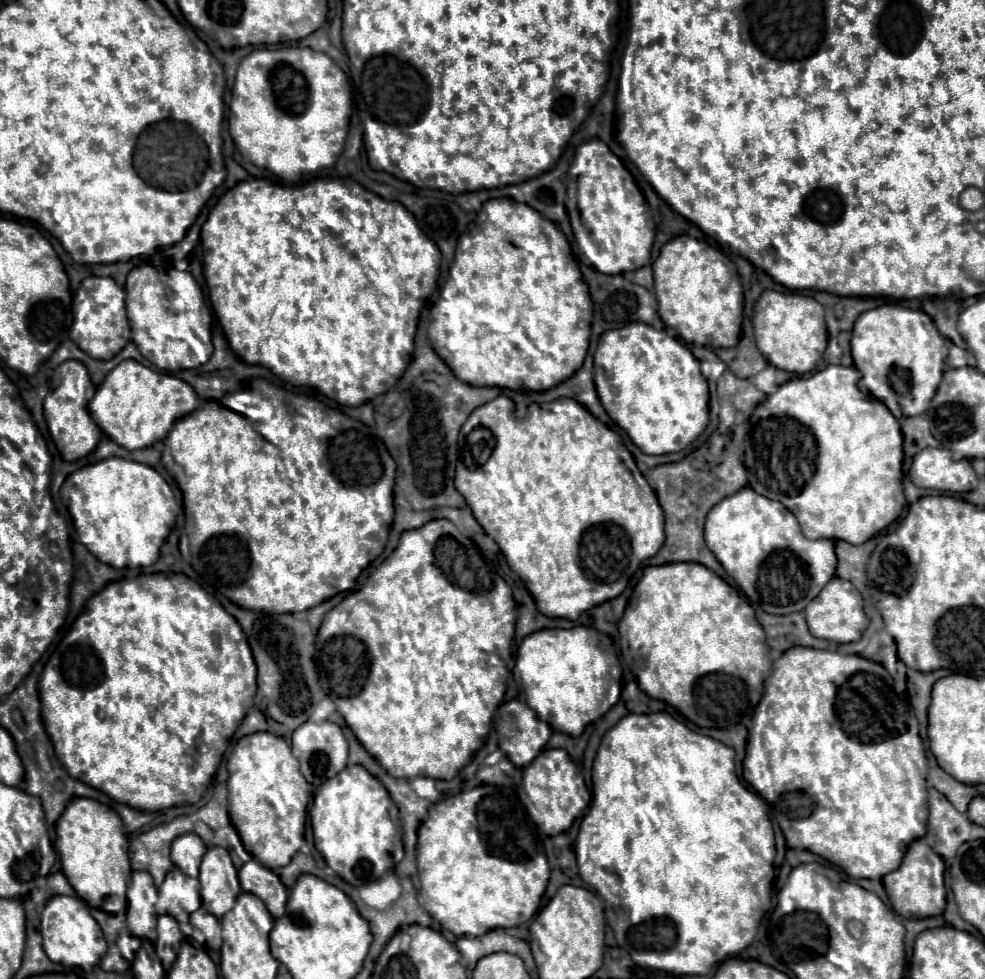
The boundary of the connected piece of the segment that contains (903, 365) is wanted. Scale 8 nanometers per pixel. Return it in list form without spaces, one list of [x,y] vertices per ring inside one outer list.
[[[885,304],[863,312],[853,328],[851,350],[853,364],[863,376],[859,388],[881,400],[895,418],[919,416],[929,408],[929,402],[943,378],[945,358],[949,352],[945,338],[923,310],[899,304]]]

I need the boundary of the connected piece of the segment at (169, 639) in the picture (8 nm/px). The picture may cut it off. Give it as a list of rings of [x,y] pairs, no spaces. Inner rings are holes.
[[[139,574],[131,580],[111,582],[105,586],[105,590],[87,600],[85,612],[75,620],[71,632],[59,642],[43,670],[39,682],[41,716],[55,746],[57,758],[73,778],[131,808],[165,810],[183,802],[199,802],[201,794],[215,777],[217,764],[220,764],[227,750],[229,738],[235,734],[241,720],[253,706],[253,696],[257,690],[256,677],[257,667],[246,636],[235,618],[227,614],[227,610],[217,602],[217,598],[209,596],[195,580],[185,574]]]

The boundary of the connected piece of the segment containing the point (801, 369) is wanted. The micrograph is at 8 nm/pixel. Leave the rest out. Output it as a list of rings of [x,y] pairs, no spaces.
[[[765,290],[755,306],[753,328],[755,328],[755,344],[759,352],[767,358],[767,362],[795,374],[811,372],[827,348],[827,331],[828,335],[833,337],[825,326],[823,306],[811,296],[795,292],[785,294]]]

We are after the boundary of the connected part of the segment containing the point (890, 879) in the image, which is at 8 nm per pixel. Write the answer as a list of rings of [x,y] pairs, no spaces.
[[[923,840],[913,842],[901,866],[883,878],[883,886],[887,890],[893,910],[903,918],[927,918],[927,916],[943,914],[945,894],[947,894],[943,886],[943,872],[945,872],[945,864],[941,856],[937,856],[933,848],[927,846]]]

